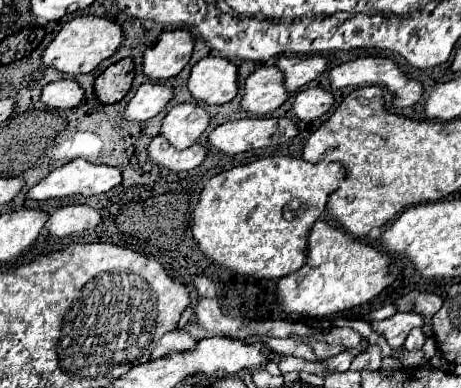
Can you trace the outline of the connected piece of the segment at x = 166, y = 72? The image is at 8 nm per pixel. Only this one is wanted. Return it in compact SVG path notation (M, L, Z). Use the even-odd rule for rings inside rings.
M165 31L159 39L149 45L143 53L143 73L149 79L165 81L181 73L181 69L189 63L193 53L193 37L189 31Z

